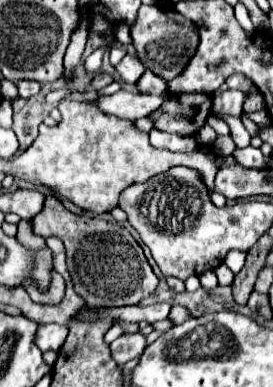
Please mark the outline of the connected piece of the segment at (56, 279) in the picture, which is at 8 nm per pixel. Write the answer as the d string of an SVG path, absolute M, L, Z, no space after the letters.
M51 271L51 283L47 287L47 291L41 291L37 287L37 283L33 281L33 277L27 277L23 281L23 289L29 293L29 297L37 303L59 303L59 299L63 297L63 291L65 291L65 281L59 273Z

